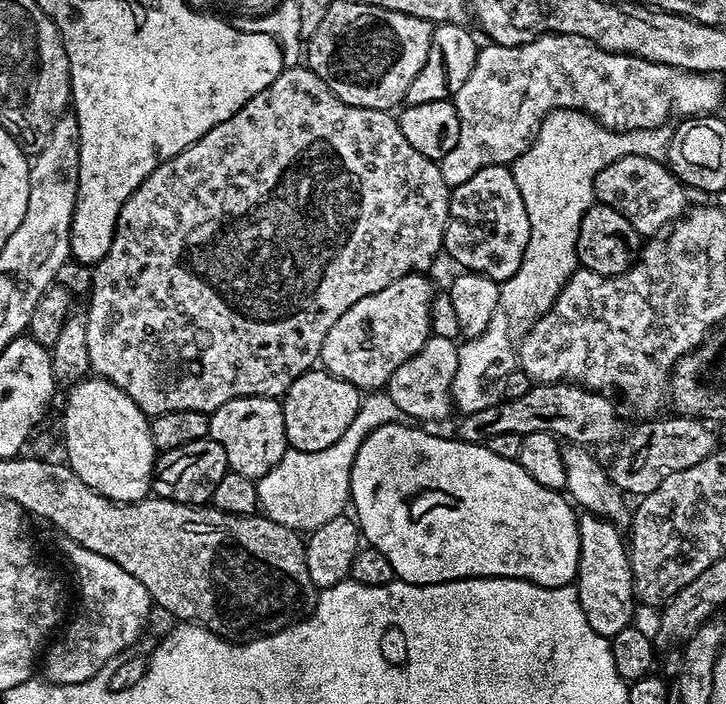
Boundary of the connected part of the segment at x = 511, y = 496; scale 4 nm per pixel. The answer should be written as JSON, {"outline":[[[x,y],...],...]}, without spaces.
{"outline":[[[408,422],[383,424],[360,443],[352,467],[350,504],[353,509],[356,507],[354,519],[360,525],[363,539],[371,547],[386,554],[386,562],[390,562],[397,577],[411,584],[441,584],[451,580],[473,580],[476,576],[512,576],[516,580],[528,580],[547,588],[572,584],[580,561],[580,522],[577,509],[570,503],[569,497],[563,491],[555,492],[546,486],[538,486],[538,482],[534,482],[534,478],[530,478],[530,474],[526,474],[526,470],[522,470],[522,466],[515,460],[498,458],[498,454],[494,454],[484,444],[468,444],[459,438],[447,440],[444,436],[435,436],[434,433],[423,432],[420,428],[423,427],[413,426]]]}

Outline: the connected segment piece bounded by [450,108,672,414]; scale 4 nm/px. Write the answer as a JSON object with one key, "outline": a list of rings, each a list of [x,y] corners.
{"outline":[[[557,108],[551,114],[546,116],[540,124],[540,129],[536,135],[536,141],[527,148],[527,150],[516,160],[512,161],[510,167],[514,174],[514,182],[518,182],[518,191],[522,193],[522,202],[526,202],[526,218],[530,218],[530,242],[526,242],[526,254],[522,254],[522,266],[512,277],[500,284],[500,301],[498,302],[498,310],[494,314],[494,318],[490,318],[490,326],[486,326],[486,330],[476,340],[464,340],[461,348],[456,352],[456,369],[452,372],[452,389],[450,395],[455,411],[460,414],[467,414],[474,410],[486,410],[486,406],[494,406],[502,399],[502,388],[500,383],[504,382],[512,371],[518,368],[518,340],[512,331],[519,324],[527,325],[529,322],[536,320],[542,314],[546,314],[550,310],[550,306],[558,298],[558,294],[562,290],[562,286],[566,286],[568,279],[572,277],[573,272],[578,267],[576,259],[576,247],[578,246],[578,226],[582,222],[582,218],[586,214],[586,210],[593,204],[593,197],[590,195],[592,191],[592,183],[594,178],[602,170],[606,170],[606,166],[610,166],[610,162],[618,162],[618,158],[626,158],[627,156],[641,156],[642,158],[650,158],[661,162],[668,159],[668,144],[672,141],[672,128],[661,126],[659,128],[643,128],[642,130],[630,130],[629,132],[615,132],[609,128],[603,128],[600,121],[594,116],[588,116],[585,112],[577,112],[575,108]]]}

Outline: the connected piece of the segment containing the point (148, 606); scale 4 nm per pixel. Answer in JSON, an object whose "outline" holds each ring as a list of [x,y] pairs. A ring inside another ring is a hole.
{"outline":[[[64,540],[62,546],[64,546],[64,556],[68,559],[68,564],[72,567],[73,574],[76,575],[76,592],[80,595],[80,601],[76,604],[76,613],[73,614],[72,621],[68,624],[68,629],[66,629],[64,633],[62,633],[63,631],[59,633],[59,636],[61,635],[60,640],[53,639],[51,641],[51,644],[53,643],[52,649],[50,649],[50,644],[50,647],[47,649],[47,652],[49,651],[48,657],[46,657],[47,652],[43,657],[42,668],[44,664],[45,673],[43,672],[43,675],[46,677],[49,684],[70,684],[73,686],[79,686],[79,684],[86,683],[87,680],[107,662],[107,660],[109,660],[109,662],[115,661],[117,657],[121,654],[127,653],[129,649],[131,649],[128,647],[130,647],[131,644],[143,634],[144,623],[147,622],[148,615],[150,615],[151,612],[154,612],[154,605],[150,598],[150,594],[146,590],[146,586],[142,586],[142,582],[138,582],[138,578],[134,578],[134,574],[126,574],[126,570],[122,570],[122,566],[118,566],[118,562],[110,562],[110,558],[102,558],[102,554],[94,554],[94,550],[86,550],[86,546],[78,546],[72,540]]]}

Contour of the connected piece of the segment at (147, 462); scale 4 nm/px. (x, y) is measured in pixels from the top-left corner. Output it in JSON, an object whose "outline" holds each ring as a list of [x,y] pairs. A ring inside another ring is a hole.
{"outline":[[[85,378],[67,389],[68,401],[64,404],[64,448],[68,451],[68,467],[98,494],[116,500],[120,504],[132,504],[149,495],[152,486],[152,467],[158,455],[152,441],[149,417],[109,380]]]}

